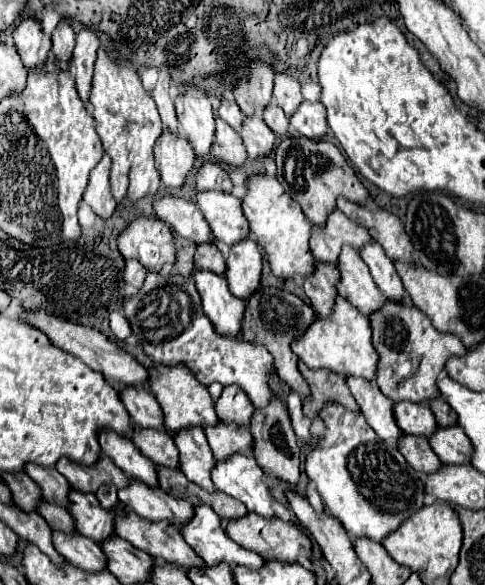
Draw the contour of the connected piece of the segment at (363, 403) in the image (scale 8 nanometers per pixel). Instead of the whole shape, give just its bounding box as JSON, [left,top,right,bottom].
[346,377,402,441]

